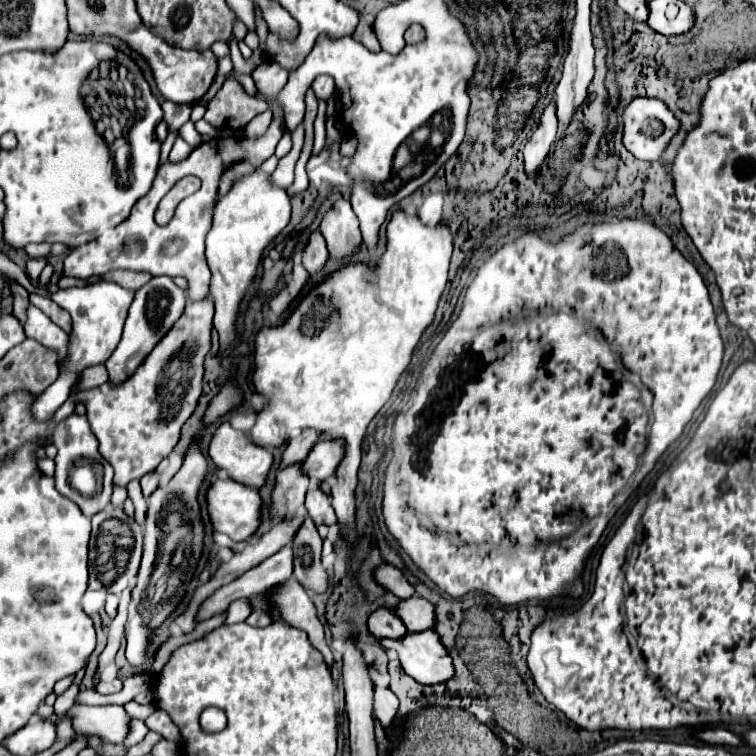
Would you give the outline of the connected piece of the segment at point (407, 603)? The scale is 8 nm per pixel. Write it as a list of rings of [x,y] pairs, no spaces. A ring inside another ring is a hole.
[[[411,597],[411,599],[401,601],[397,607],[397,615],[401,617],[409,633],[435,629],[437,625],[435,605],[423,597]]]

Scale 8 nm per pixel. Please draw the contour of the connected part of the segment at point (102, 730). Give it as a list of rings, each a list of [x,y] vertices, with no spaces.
[[[79,705],[71,707],[67,717],[73,717],[73,729],[95,733],[105,741],[123,743],[129,735],[129,713],[123,705],[103,705],[103,707],[89,707]]]

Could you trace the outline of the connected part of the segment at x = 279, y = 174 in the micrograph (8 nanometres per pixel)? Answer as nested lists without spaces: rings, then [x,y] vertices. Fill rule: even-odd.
[[[299,125],[293,131],[293,149],[289,155],[285,155],[283,159],[279,159],[279,165],[275,169],[275,173],[271,175],[271,181],[281,187],[281,189],[289,189],[293,185],[293,171],[295,171],[295,163],[299,159],[301,147],[303,147],[303,125]]]

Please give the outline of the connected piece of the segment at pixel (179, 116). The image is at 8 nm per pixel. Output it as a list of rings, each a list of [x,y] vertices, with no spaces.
[[[165,101],[161,107],[163,107],[163,121],[167,123],[169,131],[179,131],[181,125],[189,121],[191,105],[175,105],[171,101]]]

